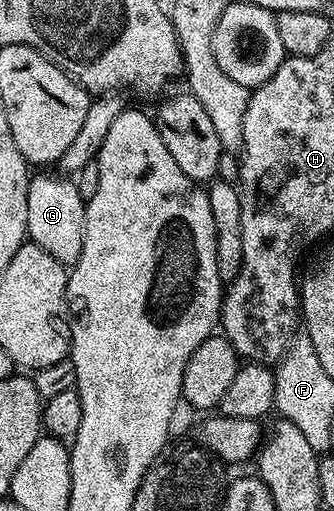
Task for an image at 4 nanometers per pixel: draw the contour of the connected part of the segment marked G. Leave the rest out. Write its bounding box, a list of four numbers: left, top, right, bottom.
[26,174,86,266]

